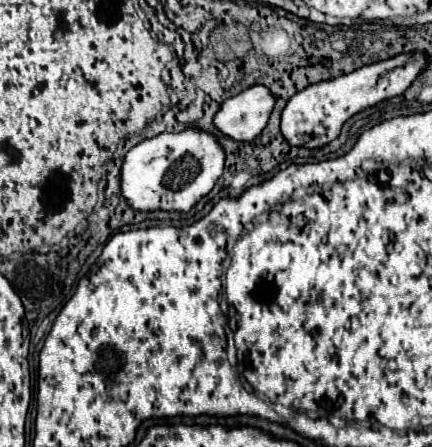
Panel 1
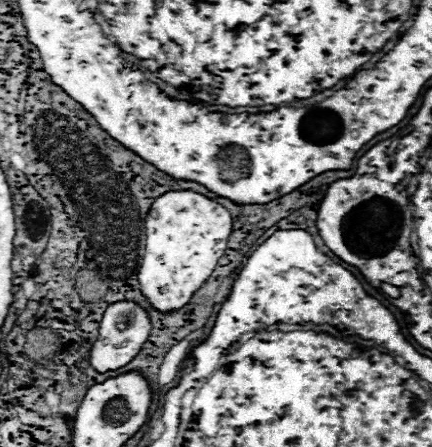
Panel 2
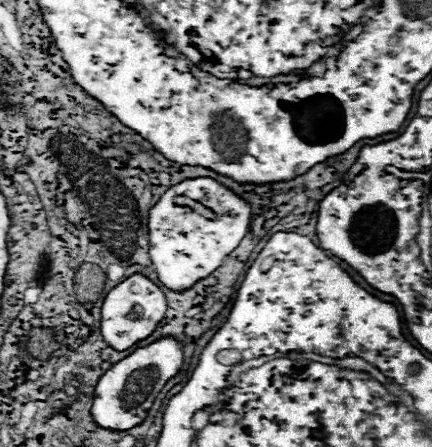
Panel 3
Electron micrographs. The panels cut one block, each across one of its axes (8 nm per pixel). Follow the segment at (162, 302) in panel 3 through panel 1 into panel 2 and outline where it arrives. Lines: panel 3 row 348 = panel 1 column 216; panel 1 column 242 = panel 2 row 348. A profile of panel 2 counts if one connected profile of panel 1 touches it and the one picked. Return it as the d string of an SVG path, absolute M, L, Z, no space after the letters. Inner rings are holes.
M116 302L116 304L108 306L108 310L104 312L102 322L100 322L98 340L92 344L92 350L90 350L90 366L96 372L108 372L108 370L118 370L118 368L126 366L142 350L148 336L150 336L150 320L138 304Z

